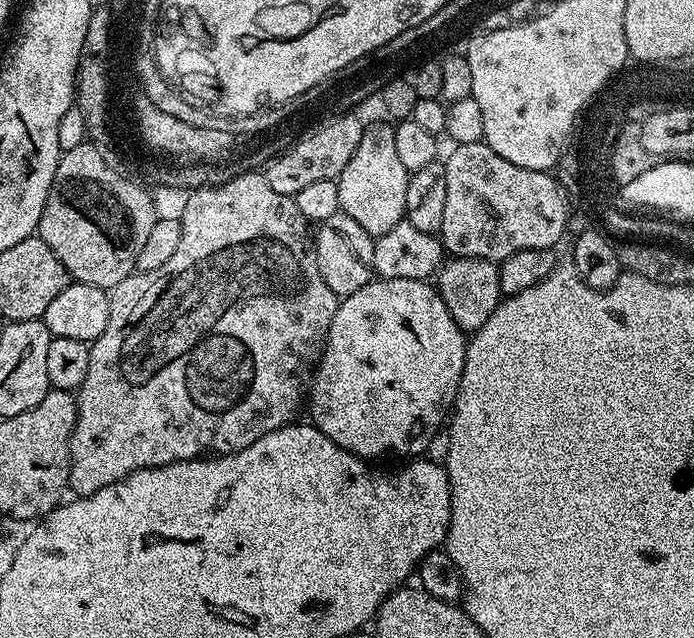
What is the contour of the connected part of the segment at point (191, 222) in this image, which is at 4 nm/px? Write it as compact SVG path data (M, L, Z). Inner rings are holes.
M247 172L217 188L197 188L187 193L188 201L184 204L184 213L178 219L182 230L182 239L174 249L170 262L158 266L158 270L133 272L116 288L111 289L108 297L110 318L106 330L97 340L91 341L88 353L90 366L86 378L75 393L76 425L70 438L70 470L68 488L77 497L89 496L102 486L110 486L130 474L143 468L157 468L172 464L175 460L194 460L209 453L223 454L237 452L250 442L258 442L262 434L270 434L279 428L285 428L297 419L300 407L305 407L306 397L314 379L316 365L324 354L324 344L328 341L330 322L334 314L338 297L326 286L316 257L313 233L309 230L310 221L298 210L295 199L286 194L270 190L270 182L259 172Z

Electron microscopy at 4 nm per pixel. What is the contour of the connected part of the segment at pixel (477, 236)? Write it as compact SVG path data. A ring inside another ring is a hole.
M486 143L458 144L443 161L446 208L438 239L449 257L499 262L518 250L555 249L568 224L568 200L551 171L514 166Z

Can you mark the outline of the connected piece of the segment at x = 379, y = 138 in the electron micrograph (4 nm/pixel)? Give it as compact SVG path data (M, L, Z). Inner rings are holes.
M391 123L365 127L362 142L354 150L354 158L346 162L346 170L336 180L340 212L358 222L373 238L394 230L405 219L407 182L410 173L398 159Z

